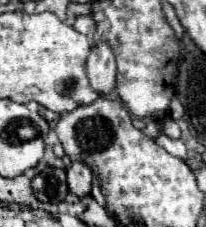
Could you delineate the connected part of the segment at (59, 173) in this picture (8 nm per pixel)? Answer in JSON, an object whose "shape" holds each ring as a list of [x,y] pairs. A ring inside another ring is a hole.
{"shape":[[[47,167],[43,173],[33,177],[33,191],[35,197],[43,203],[61,203],[69,191],[65,181],[65,169]]]}

